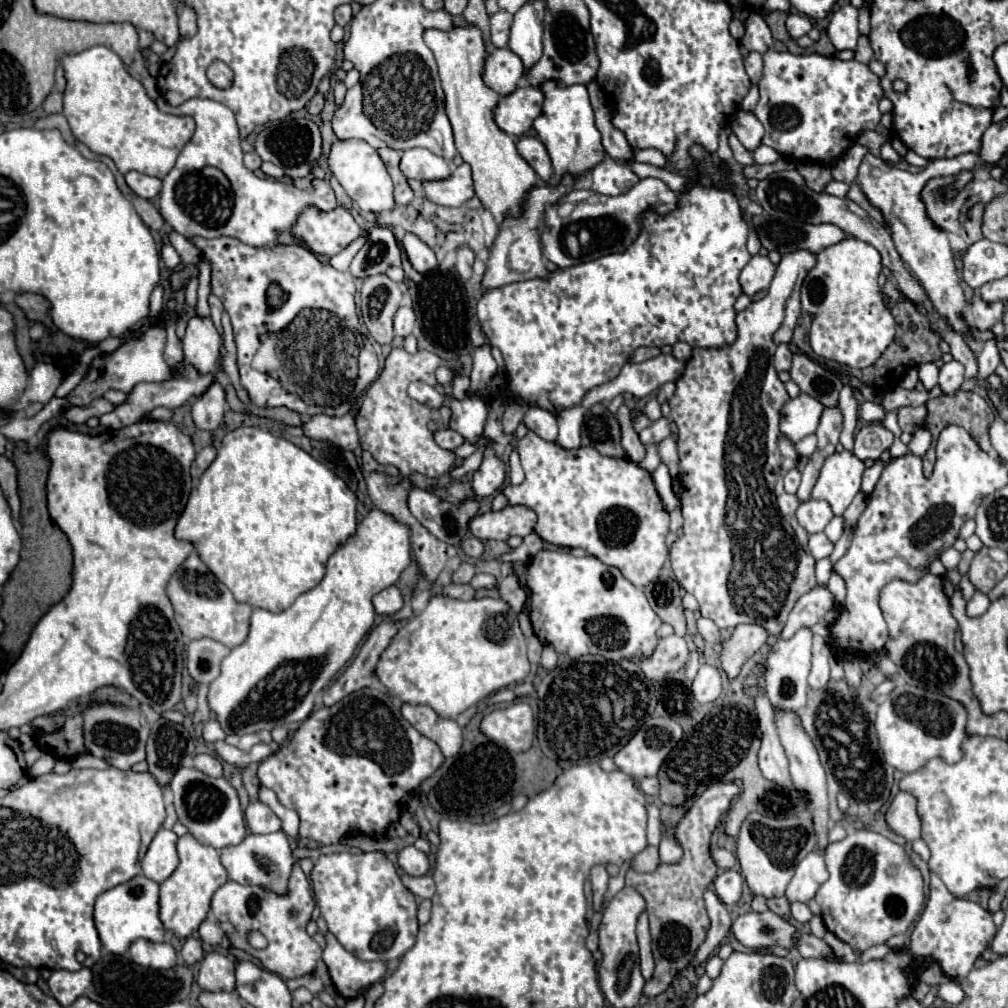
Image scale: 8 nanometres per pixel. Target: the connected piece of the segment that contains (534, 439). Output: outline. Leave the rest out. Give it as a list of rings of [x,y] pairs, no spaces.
[[[528,432],[518,440],[518,452],[526,480],[520,486],[506,486],[502,494],[510,504],[522,504],[538,514],[536,534],[550,544],[566,548],[586,548],[588,554],[596,556],[604,564],[620,568],[620,572],[638,588],[654,580],[668,558],[666,534],[668,534],[668,512],[662,506],[662,500],[654,488],[654,482],[646,470],[628,458],[606,458],[600,456],[596,448],[578,448],[566,450],[554,442],[538,438],[534,432]]]

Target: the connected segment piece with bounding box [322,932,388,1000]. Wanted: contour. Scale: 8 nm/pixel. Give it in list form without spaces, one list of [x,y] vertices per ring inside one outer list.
[[[326,932],[326,948],[322,954],[324,964],[328,966],[328,974],[340,996],[352,1000],[358,992],[366,992],[370,984],[380,982],[386,976],[386,964],[380,960],[358,960],[352,952],[344,950],[344,946],[336,940],[334,934]]]

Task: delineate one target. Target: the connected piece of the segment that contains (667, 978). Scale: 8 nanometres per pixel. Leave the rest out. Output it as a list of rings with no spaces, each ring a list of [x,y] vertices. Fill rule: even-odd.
[[[716,782],[694,800],[694,806],[686,812],[686,816],[676,826],[676,836],[684,850],[682,862],[662,864],[650,874],[642,874],[632,868],[626,872],[626,884],[640,890],[648,904],[652,954],[656,962],[656,970],[650,980],[650,998],[662,994],[676,978],[676,974],[682,972],[692,962],[694,952],[698,950],[698,946],[704,942],[708,934],[710,918],[706,914],[702,894],[716,878],[716,864],[710,856],[710,836],[716,824],[720,822],[722,812],[730,808],[730,802],[738,792],[740,788],[734,782]]]

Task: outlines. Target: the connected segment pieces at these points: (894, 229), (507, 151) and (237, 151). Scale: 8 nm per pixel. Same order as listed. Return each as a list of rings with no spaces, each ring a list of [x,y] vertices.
[[[866,154],[860,164],[858,178],[856,178],[856,182],[862,186],[864,194],[868,196],[868,200],[876,208],[880,208],[886,222],[890,224],[890,234],[892,234],[892,240],[896,244],[900,258],[906,262],[910,272],[918,278],[920,286],[926,290],[928,300],[934,306],[934,310],[938,312],[938,316],[946,322],[946,326],[950,326],[958,334],[966,336],[968,342],[974,340],[970,336],[972,326],[964,316],[966,298],[964,298],[962,286],[958,284],[958,274],[956,274],[954,256],[952,256],[948,238],[940,228],[934,228],[934,224],[930,224],[930,218],[926,216],[924,204],[922,204],[922,200],[918,200],[918,196],[920,196],[922,186],[930,178],[956,176],[960,170],[980,170],[980,168],[982,168],[982,164],[976,154],[960,154],[950,160],[930,160],[926,170],[922,170],[918,174],[910,174],[910,172],[900,170],[898,166],[882,160],[880,156]]]
[[[452,28],[450,32],[430,30],[424,32],[424,42],[436,56],[446,96],[446,114],[454,130],[458,154],[472,166],[476,196],[482,206],[492,212],[496,224],[502,224],[504,218],[520,218],[526,196],[538,184],[538,176],[518,154],[514,138],[502,132],[494,122],[494,108],[498,106],[500,96],[482,80],[486,50],[480,28]]]
[[[158,98],[156,106],[168,114],[192,116],[196,122],[194,136],[182,148],[176,166],[162,180],[160,190],[160,214],[178,234],[186,238],[232,236],[250,246],[270,246],[280,232],[296,224],[308,206],[320,212],[336,208],[334,190],[326,180],[314,178],[310,190],[298,190],[290,182],[258,178],[252,170],[244,168],[238,124],[228,106],[200,98],[192,98],[176,108]]]

